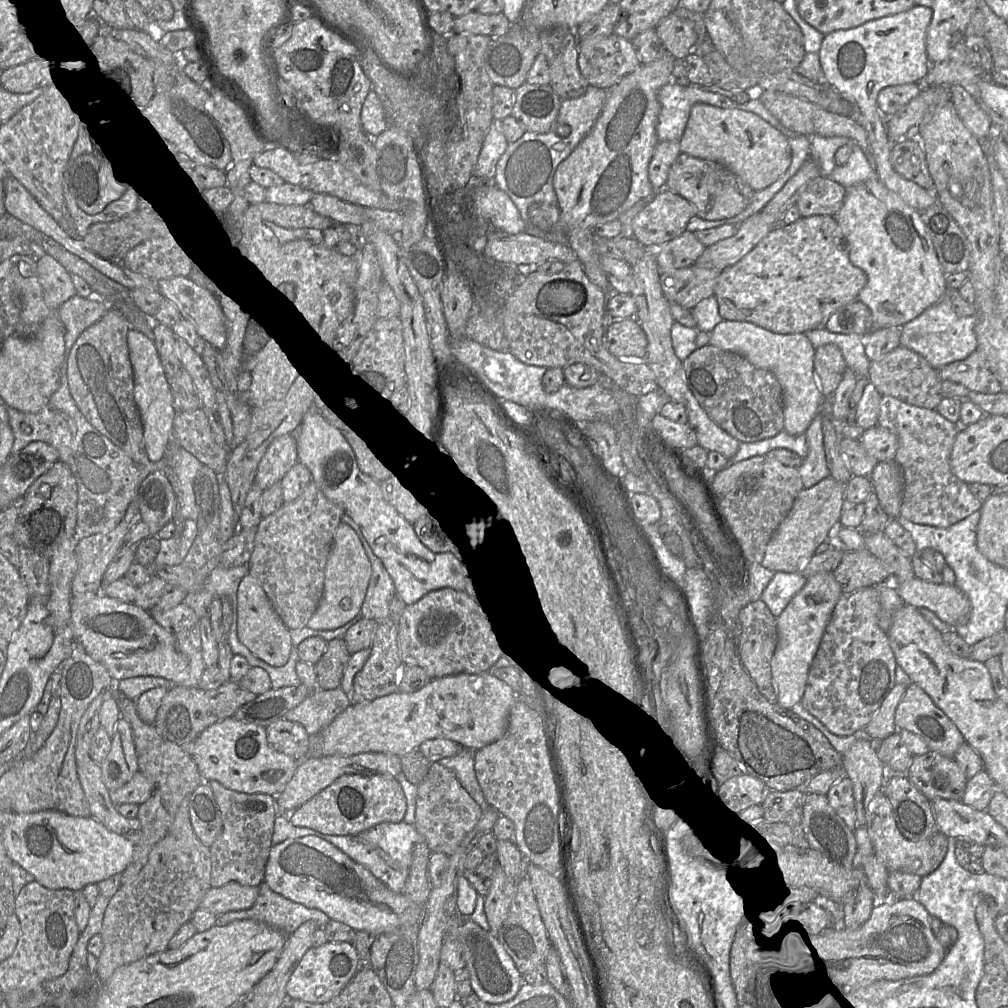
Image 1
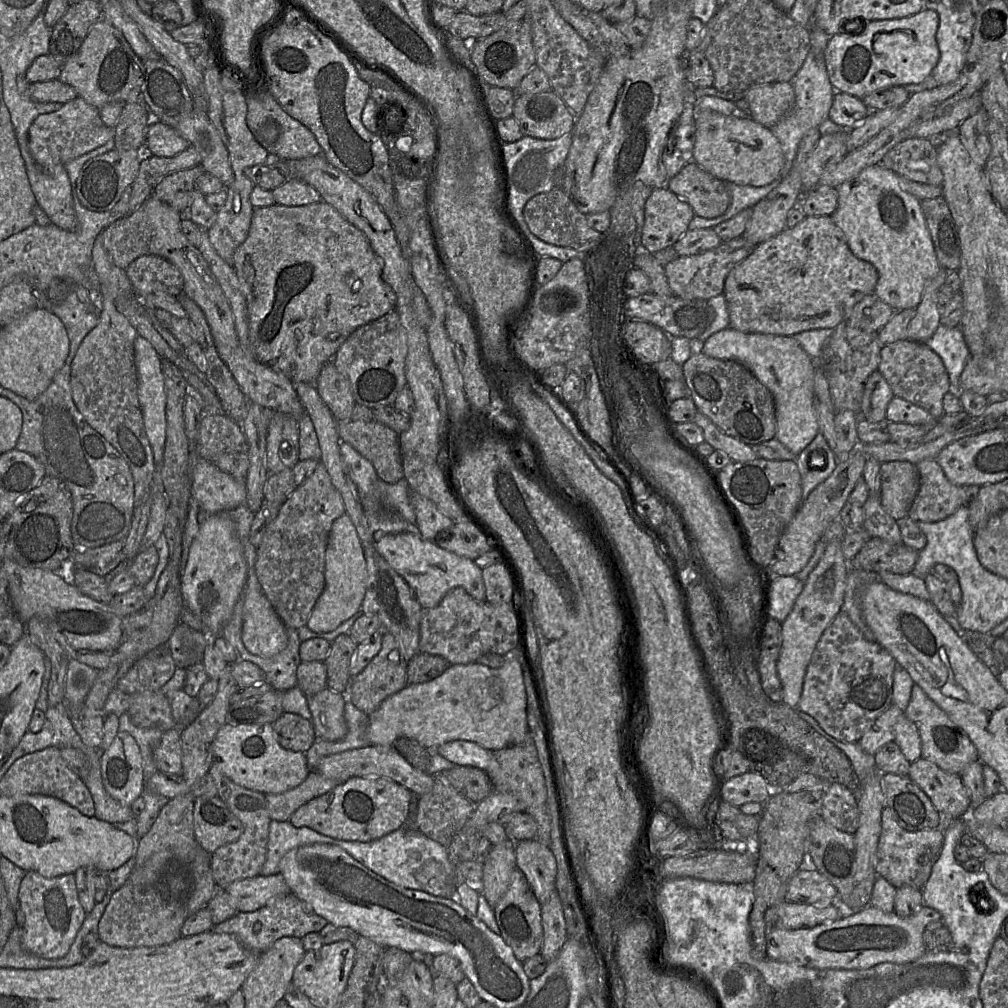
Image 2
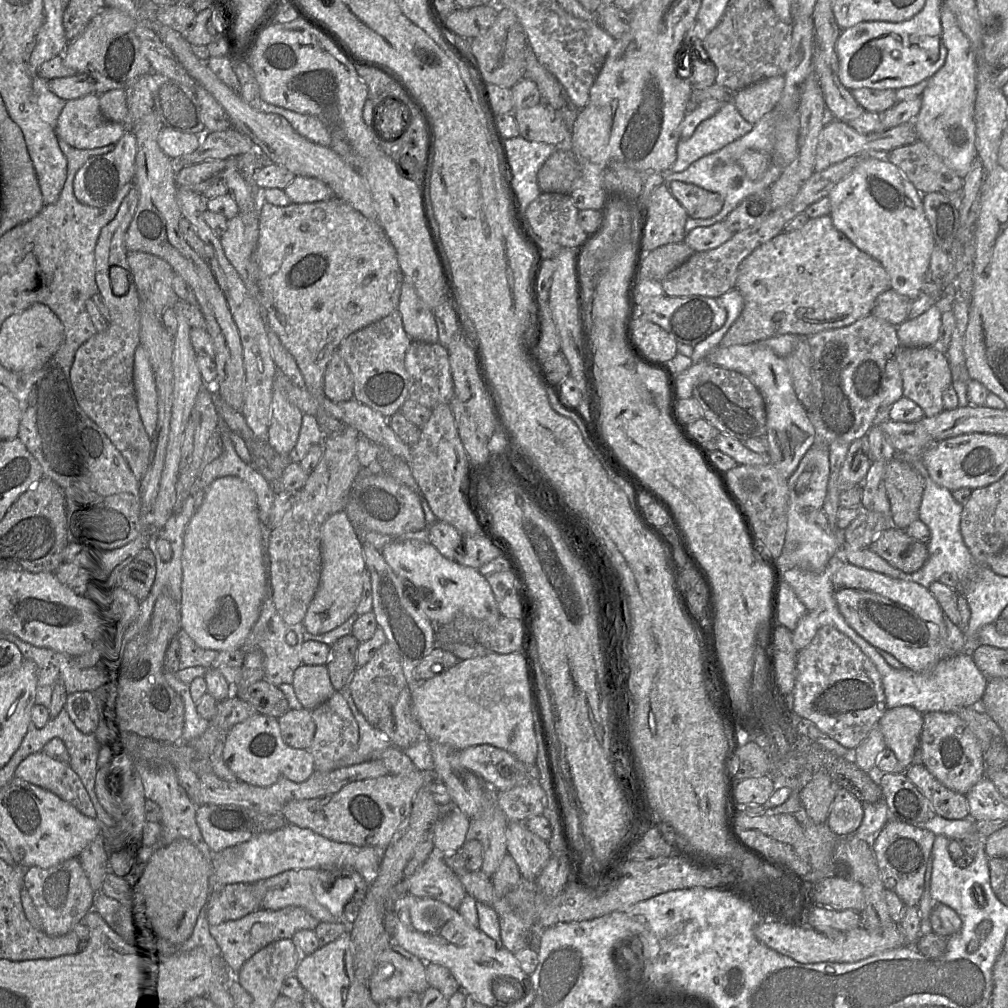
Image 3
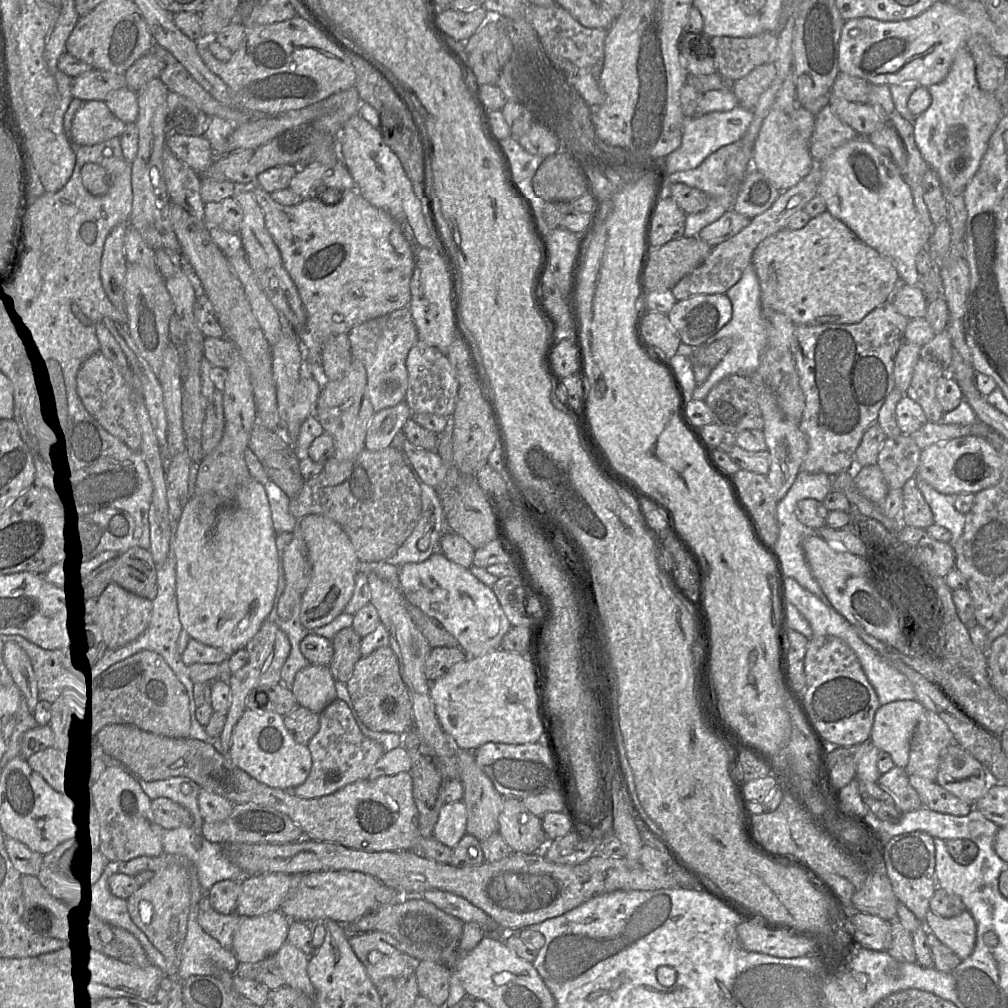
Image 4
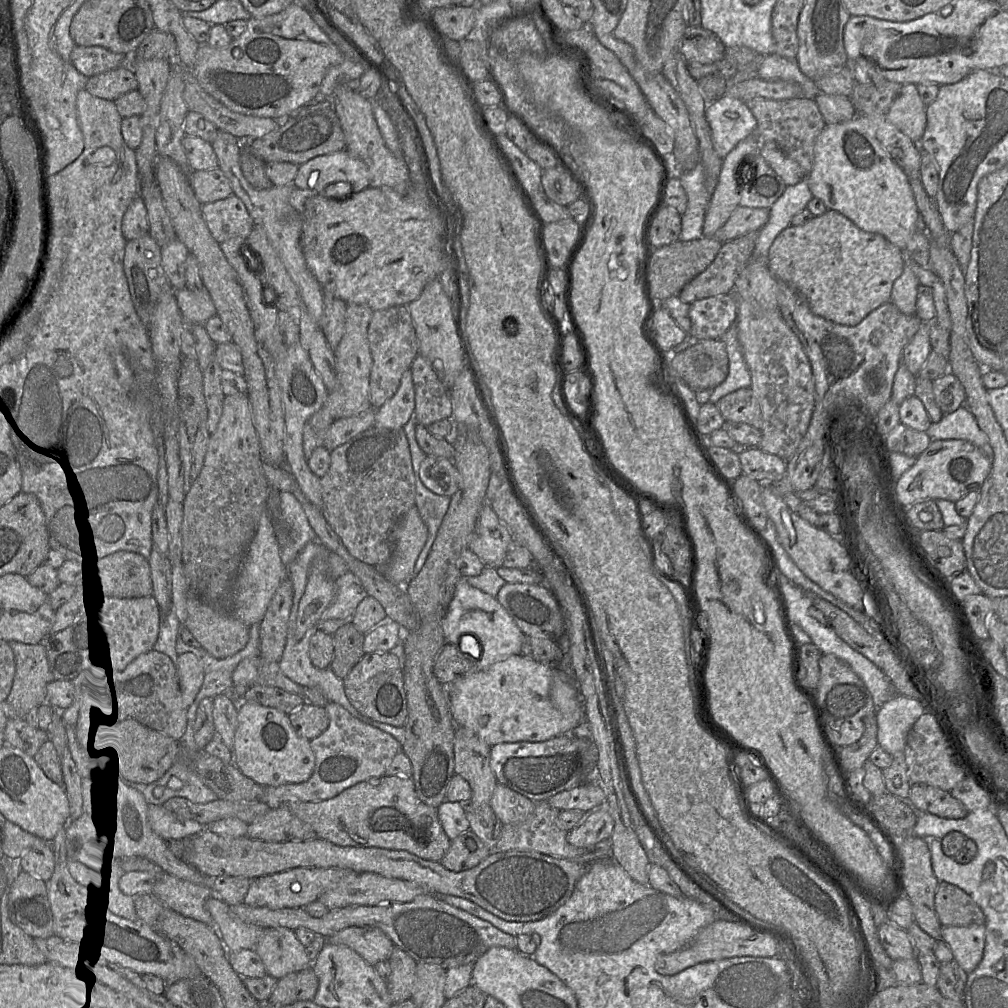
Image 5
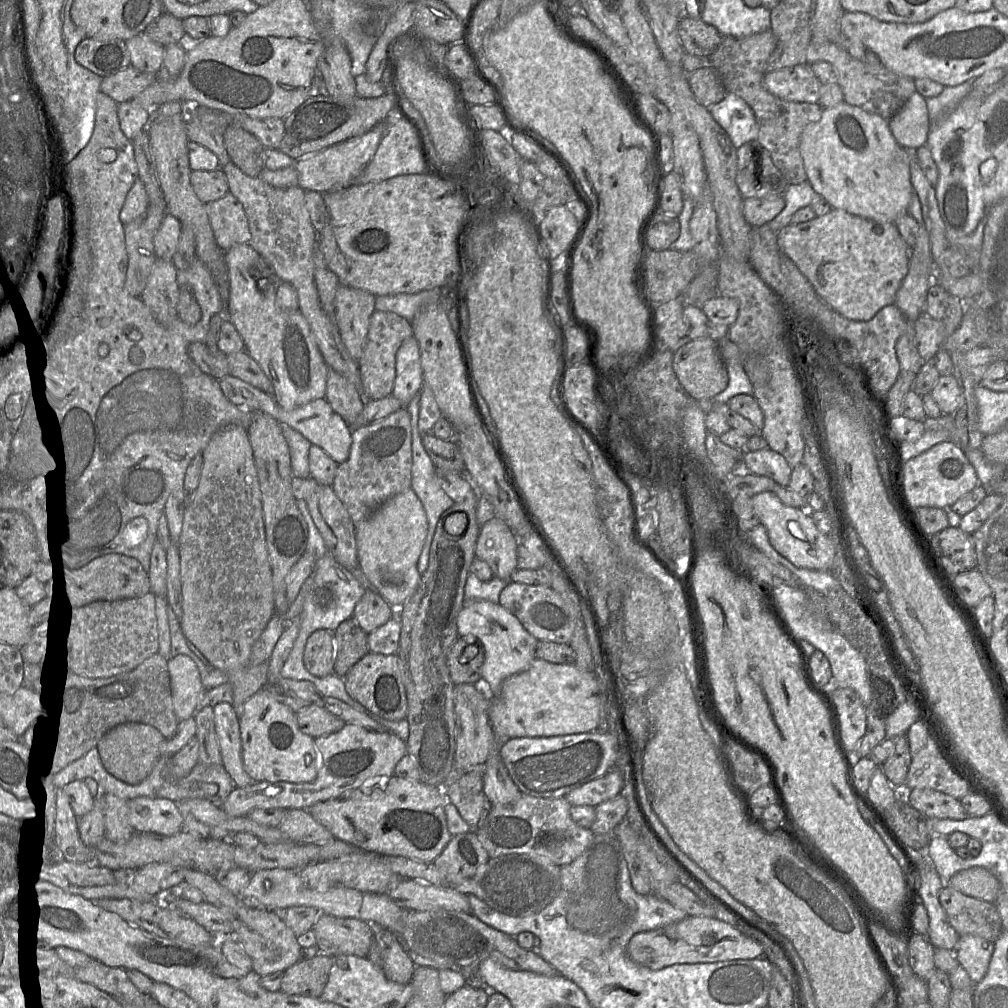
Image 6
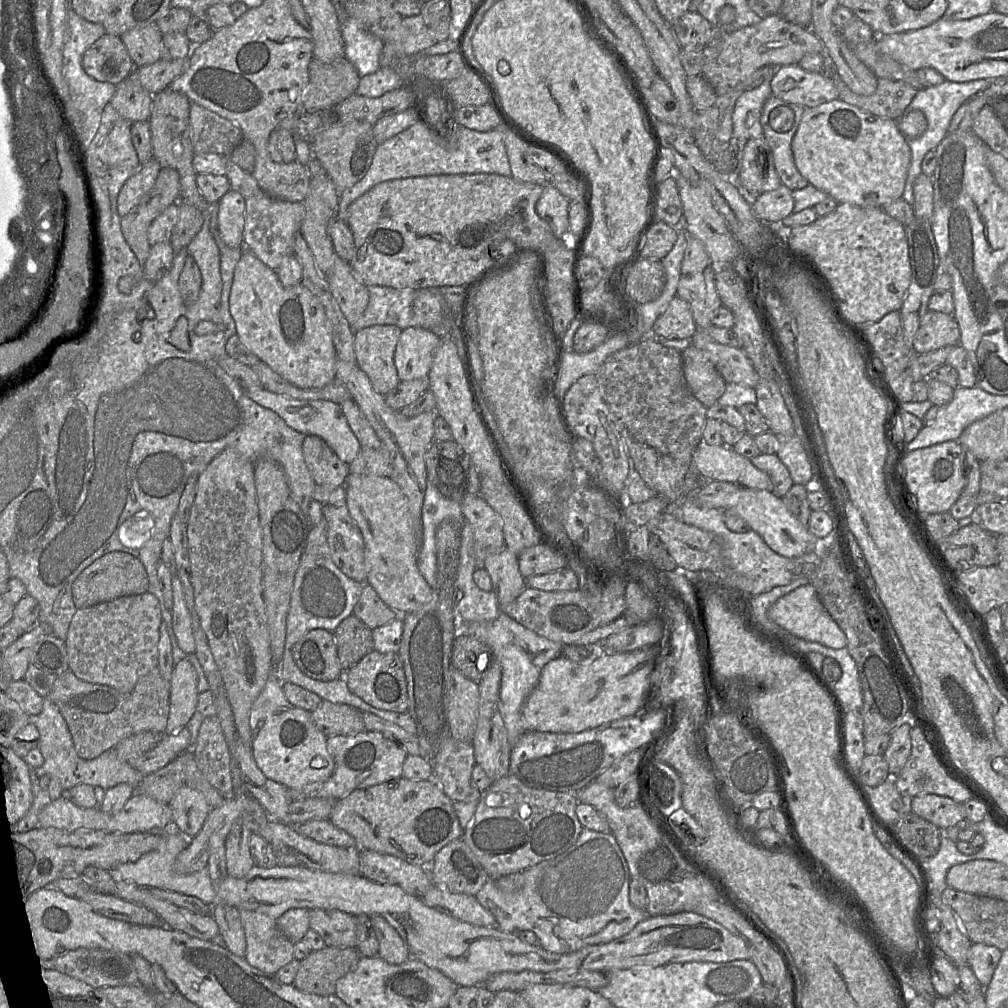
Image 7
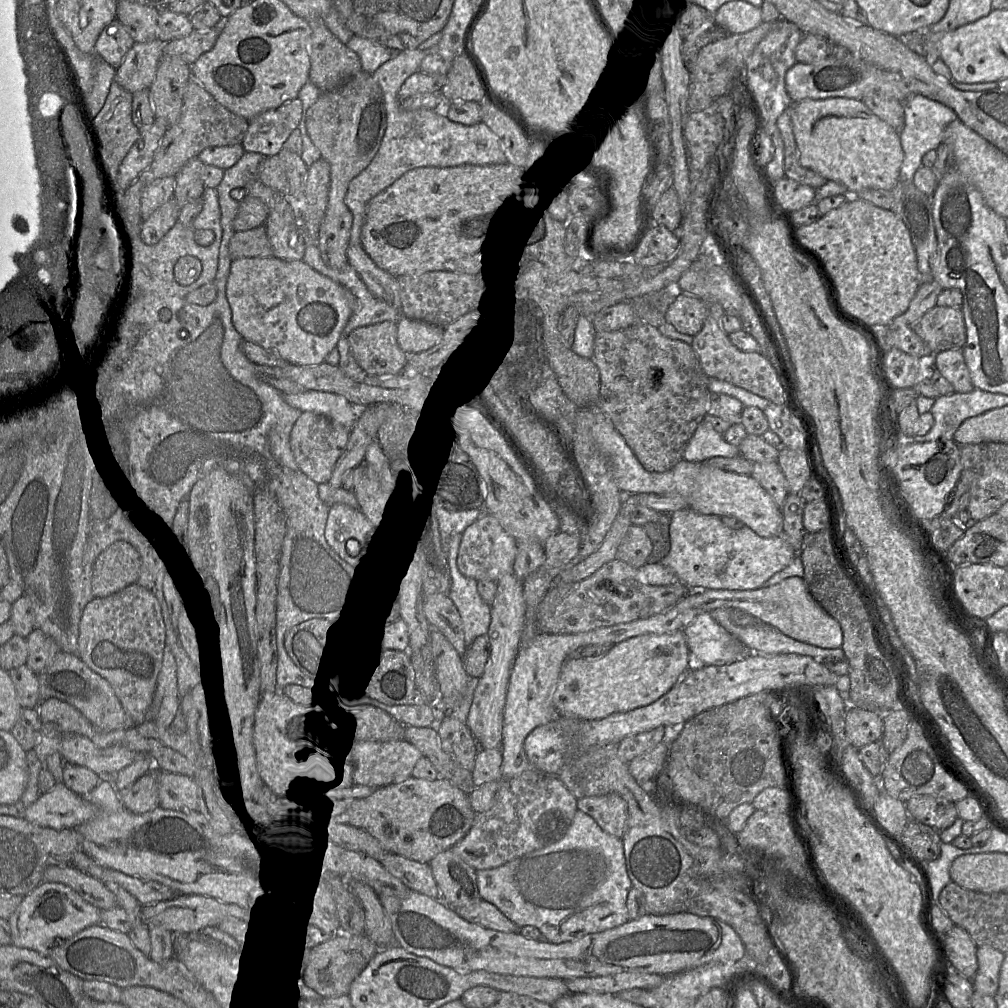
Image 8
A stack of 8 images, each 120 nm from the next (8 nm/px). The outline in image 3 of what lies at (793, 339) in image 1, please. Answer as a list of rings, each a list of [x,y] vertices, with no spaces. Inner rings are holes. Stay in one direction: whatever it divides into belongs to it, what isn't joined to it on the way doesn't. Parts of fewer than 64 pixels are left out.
[[[761,343],[719,346],[705,358],[716,366],[733,370],[747,377],[763,397],[766,409],[766,435],[770,463],[786,479],[794,473],[805,453],[815,442],[815,429],[806,408],[799,401],[785,357],[777,355]]]

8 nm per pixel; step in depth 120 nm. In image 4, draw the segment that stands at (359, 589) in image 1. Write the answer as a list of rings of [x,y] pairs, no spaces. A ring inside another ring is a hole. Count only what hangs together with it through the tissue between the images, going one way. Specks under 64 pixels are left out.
[[[306,515],[299,520],[299,528],[312,563],[312,576],[301,598],[299,619],[308,631],[312,631],[329,624],[343,613],[352,597],[358,574],[357,564],[361,561],[346,533],[332,519],[322,515]]]

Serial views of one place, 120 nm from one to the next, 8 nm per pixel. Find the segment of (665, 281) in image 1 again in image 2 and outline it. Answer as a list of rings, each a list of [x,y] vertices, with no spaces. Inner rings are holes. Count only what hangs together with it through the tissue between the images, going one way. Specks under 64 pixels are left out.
[[[740,236],[722,242],[718,247],[702,254],[677,257],[664,266],[669,288],[674,296],[685,300],[701,299],[708,301],[722,295],[725,279],[729,272],[748,257],[753,249],[754,245]]]

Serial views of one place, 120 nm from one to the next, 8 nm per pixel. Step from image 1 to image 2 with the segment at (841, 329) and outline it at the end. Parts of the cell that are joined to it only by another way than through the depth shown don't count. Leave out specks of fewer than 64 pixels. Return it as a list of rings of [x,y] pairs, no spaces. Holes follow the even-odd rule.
[[[875,294],[866,295],[851,310],[845,324],[866,332],[877,332],[896,311]]]

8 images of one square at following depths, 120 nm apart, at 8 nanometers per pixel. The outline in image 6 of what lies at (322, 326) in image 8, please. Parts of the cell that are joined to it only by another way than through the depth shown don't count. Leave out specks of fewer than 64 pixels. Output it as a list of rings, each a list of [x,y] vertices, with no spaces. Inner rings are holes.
[[[236,244],[224,251],[229,273],[228,319],[240,334],[247,353],[256,360],[274,387],[277,403],[286,411],[325,398],[329,367],[314,340],[311,328],[300,310],[281,311],[276,306],[276,290],[269,277],[273,267],[250,244]]]

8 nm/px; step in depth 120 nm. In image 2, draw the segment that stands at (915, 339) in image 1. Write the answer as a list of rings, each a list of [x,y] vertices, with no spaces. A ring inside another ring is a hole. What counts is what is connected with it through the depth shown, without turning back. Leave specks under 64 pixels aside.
[[[940,324],[931,338],[923,342],[943,361],[949,375],[951,389],[959,393],[959,379],[970,358],[970,351],[959,327]]]

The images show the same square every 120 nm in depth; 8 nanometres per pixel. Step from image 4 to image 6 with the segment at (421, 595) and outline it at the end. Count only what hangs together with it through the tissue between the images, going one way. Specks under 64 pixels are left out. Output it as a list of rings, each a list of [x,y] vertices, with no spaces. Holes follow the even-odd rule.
[[[464,591],[464,606],[457,616],[457,632],[458,632],[458,636],[466,636],[468,634],[472,634],[481,642],[484,649],[484,663],[482,666],[482,678],[489,684],[490,695],[493,695],[493,697],[498,695],[498,693],[500,692],[501,685],[507,677],[527,670],[536,658],[535,651],[536,651],[538,639],[532,636],[512,613],[510,613],[507,609],[502,607],[500,604],[492,603],[487,600],[465,601],[465,591]]]

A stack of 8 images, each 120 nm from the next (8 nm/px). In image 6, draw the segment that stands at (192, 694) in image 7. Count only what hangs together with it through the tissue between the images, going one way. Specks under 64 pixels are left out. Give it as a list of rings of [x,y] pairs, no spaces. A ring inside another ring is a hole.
[[[187,655],[171,657],[168,670],[173,709],[180,722],[194,716],[204,686],[196,663]]]

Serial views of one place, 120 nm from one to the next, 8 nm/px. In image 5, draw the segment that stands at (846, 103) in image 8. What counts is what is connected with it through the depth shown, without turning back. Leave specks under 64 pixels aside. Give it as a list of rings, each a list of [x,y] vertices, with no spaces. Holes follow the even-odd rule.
[[[856,115],[853,119],[847,122],[825,125],[815,141],[813,166],[811,171],[807,175],[806,180],[812,195],[822,200],[827,210],[834,210],[839,212],[864,232],[878,234],[885,237],[889,242],[891,242],[901,250],[903,256],[908,241],[912,238],[914,233],[918,231],[917,220],[919,218],[919,212],[908,177],[902,171],[902,169],[890,159],[889,154],[876,138],[875,130],[866,116]]]

